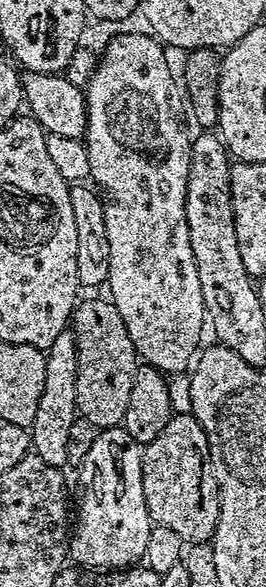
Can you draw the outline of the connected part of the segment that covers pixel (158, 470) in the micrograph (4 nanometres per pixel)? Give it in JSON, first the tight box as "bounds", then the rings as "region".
{"bounds":[142,414,222,545],"region":[[[171,414],[168,425],[160,429],[160,437],[145,444],[142,473],[144,501],[151,520],[157,526],[172,529],[186,545],[213,540],[222,504],[216,459],[210,438],[193,414]]]}

